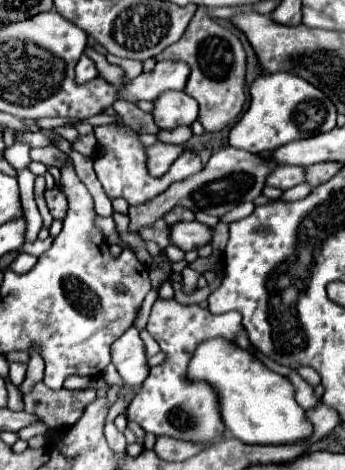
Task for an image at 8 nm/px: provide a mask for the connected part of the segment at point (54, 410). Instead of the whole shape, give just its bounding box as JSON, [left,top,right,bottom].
[24,381,94,429]

